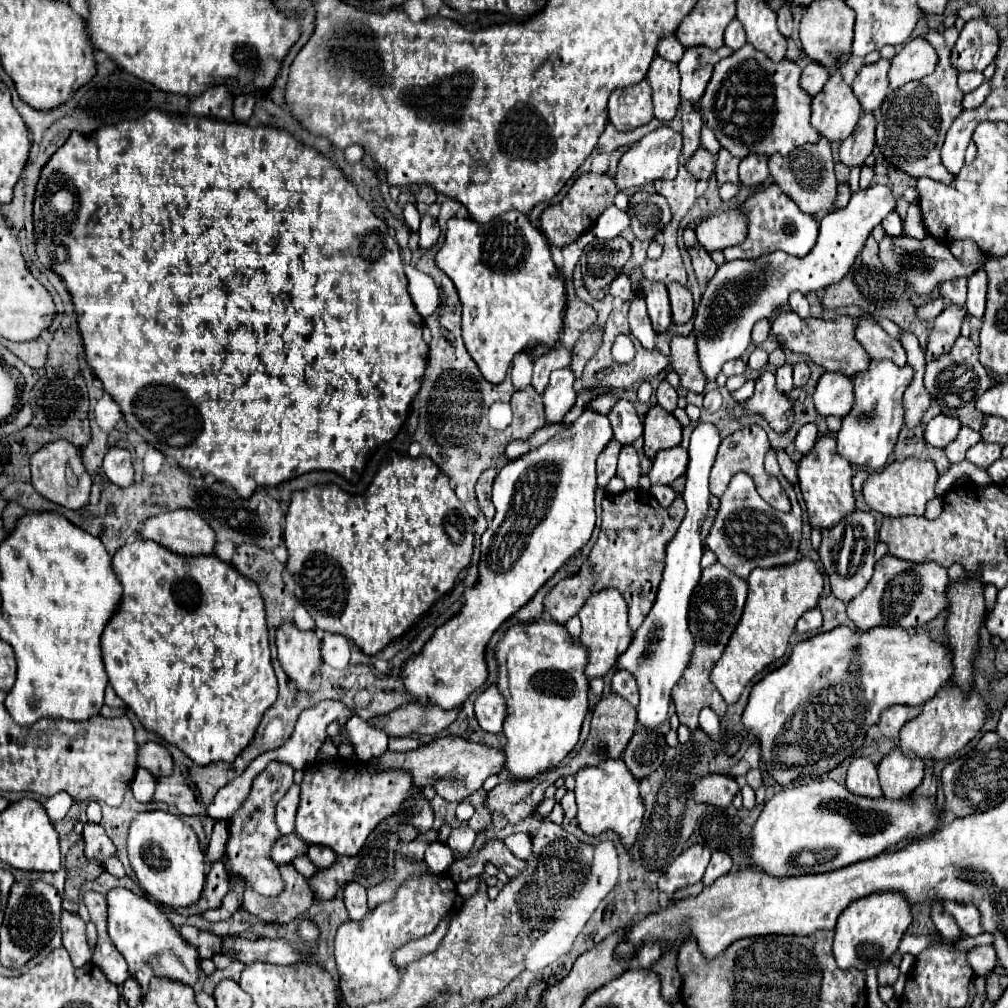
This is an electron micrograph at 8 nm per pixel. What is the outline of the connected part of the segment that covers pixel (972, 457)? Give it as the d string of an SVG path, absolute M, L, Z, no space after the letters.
M980 440L978 444L974 444L968 454L966 454L966 460L976 464L976 466L982 466L982 468L988 468L990 464L994 464L998 458L1000 458L1000 452L1002 448L998 444L990 444L990 442L984 442Z

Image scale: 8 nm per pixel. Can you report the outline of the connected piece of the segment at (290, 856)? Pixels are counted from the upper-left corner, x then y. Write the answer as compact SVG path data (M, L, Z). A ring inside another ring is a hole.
M288 834L288 836L282 836L280 842L276 842L276 846L272 848L272 858L278 864L292 864L294 858L304 856L306 852L308 852L308 844L300 836Z

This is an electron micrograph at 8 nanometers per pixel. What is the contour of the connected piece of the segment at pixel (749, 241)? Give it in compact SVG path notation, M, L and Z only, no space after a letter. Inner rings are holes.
M770 184L770 186L754 192L744 202L744 210L748 216L748 236L742 244L724 250L724 256L728 262L732 262L732 260L754 260L754 258L760 258L760 256L776 252L776 250L782 250L786 254L802 258L814 248L814 242L818 238L816 218L812 214L802 212L796 206L796 202L792 202L792 198L788 198L780 190L780 186Z

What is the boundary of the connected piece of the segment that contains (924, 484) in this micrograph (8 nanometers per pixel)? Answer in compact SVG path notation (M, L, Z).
M906 458L904 462L892 462L886 468L872 472L864 480L862 496L872 510L876 510L884 516L892 516L892 518L908 516L908 514L922 516L926 510L926 504L934 498L936 480L938 480L938 472L936 472L936 466L932 460Z

